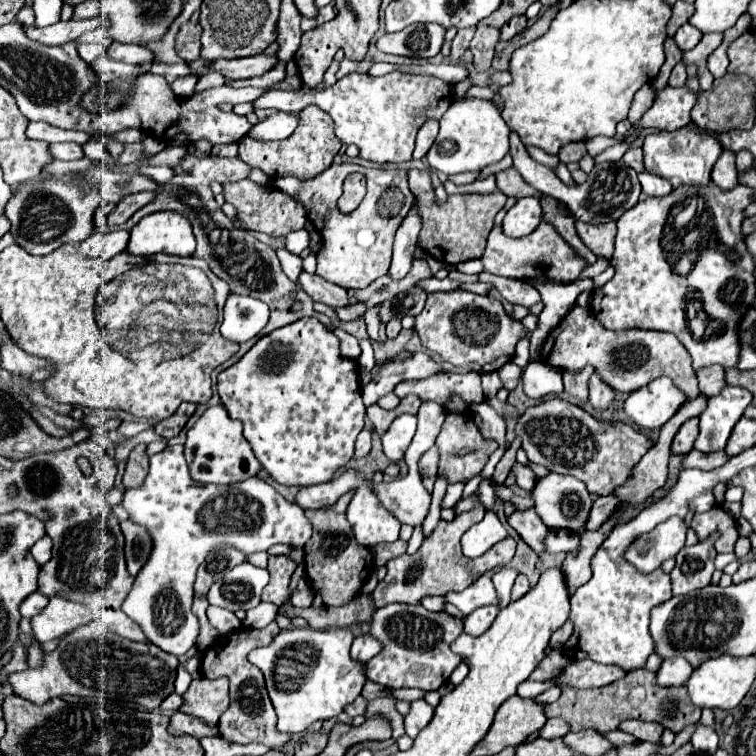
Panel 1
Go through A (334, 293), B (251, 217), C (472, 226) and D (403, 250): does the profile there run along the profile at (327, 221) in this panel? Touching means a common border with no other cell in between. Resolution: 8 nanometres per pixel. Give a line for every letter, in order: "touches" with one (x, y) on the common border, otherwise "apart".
A: touches (332, 282)
B: touches (293, 197)
C: touches (408, 185)
D: touches (395, 233)

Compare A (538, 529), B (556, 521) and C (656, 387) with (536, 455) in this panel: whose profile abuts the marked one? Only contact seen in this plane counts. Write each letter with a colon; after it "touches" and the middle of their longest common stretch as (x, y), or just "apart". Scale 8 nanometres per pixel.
A: apart
B: touches (575, 478)
C: touches (639, 429)

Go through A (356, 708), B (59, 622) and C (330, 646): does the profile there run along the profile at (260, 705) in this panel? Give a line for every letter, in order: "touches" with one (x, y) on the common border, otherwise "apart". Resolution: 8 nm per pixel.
A: apart
B: apart
C: touches (265, 685)

